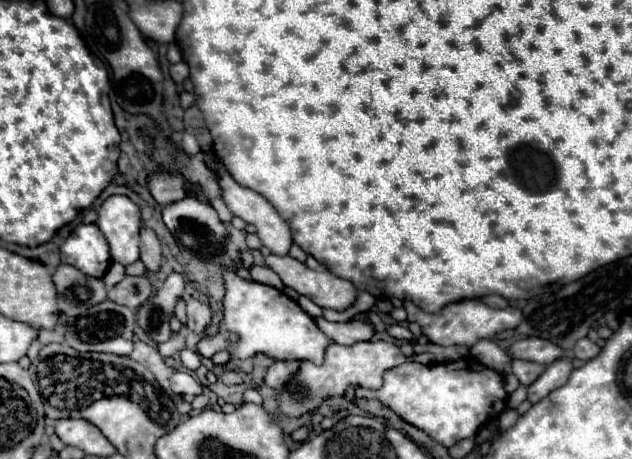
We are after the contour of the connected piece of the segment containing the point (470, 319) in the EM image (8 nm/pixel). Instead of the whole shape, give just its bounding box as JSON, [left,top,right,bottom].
[405,299,523,347]

